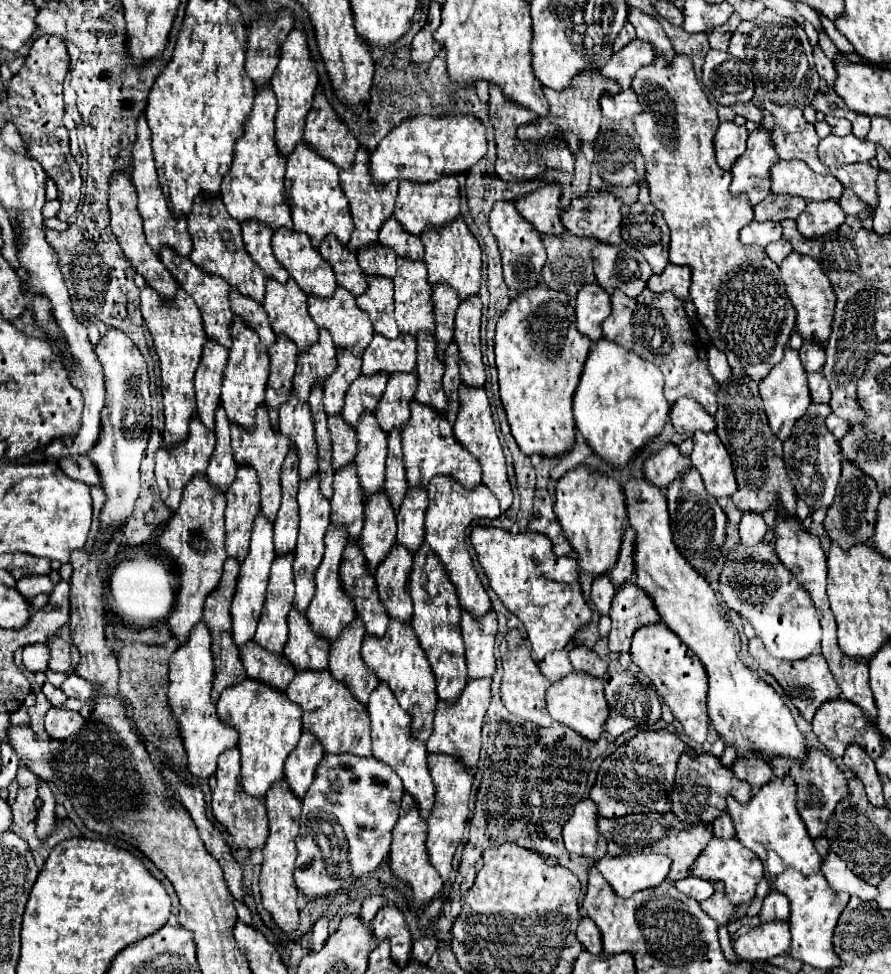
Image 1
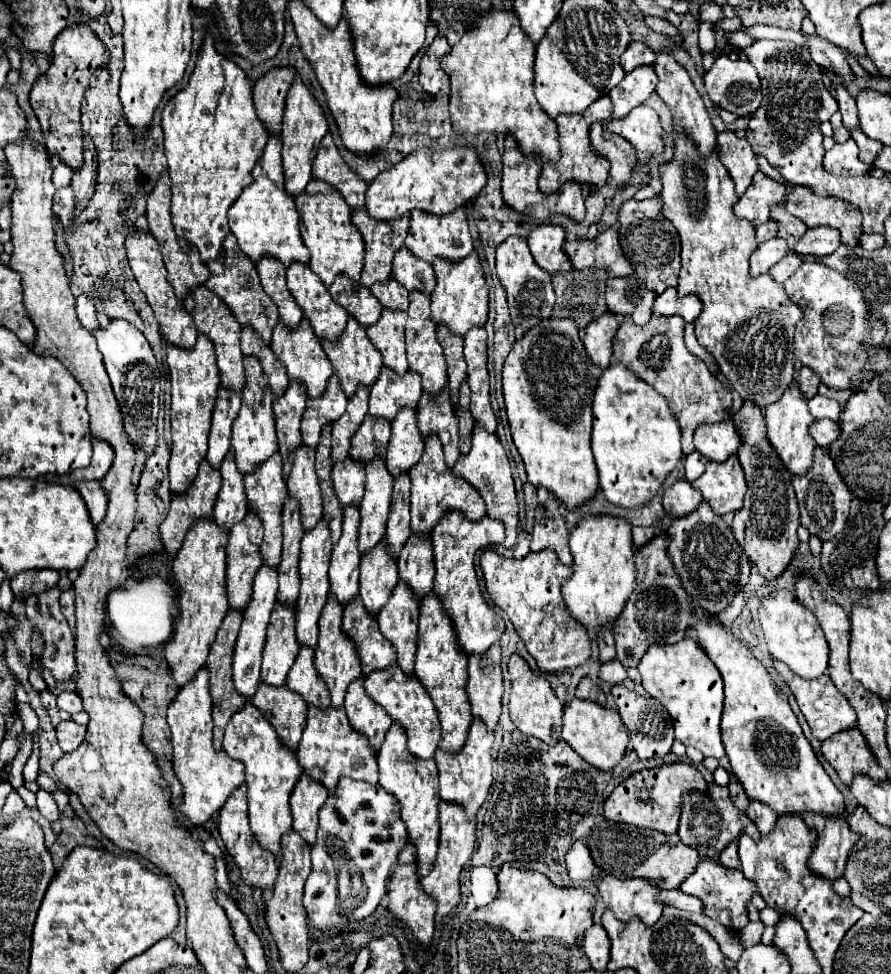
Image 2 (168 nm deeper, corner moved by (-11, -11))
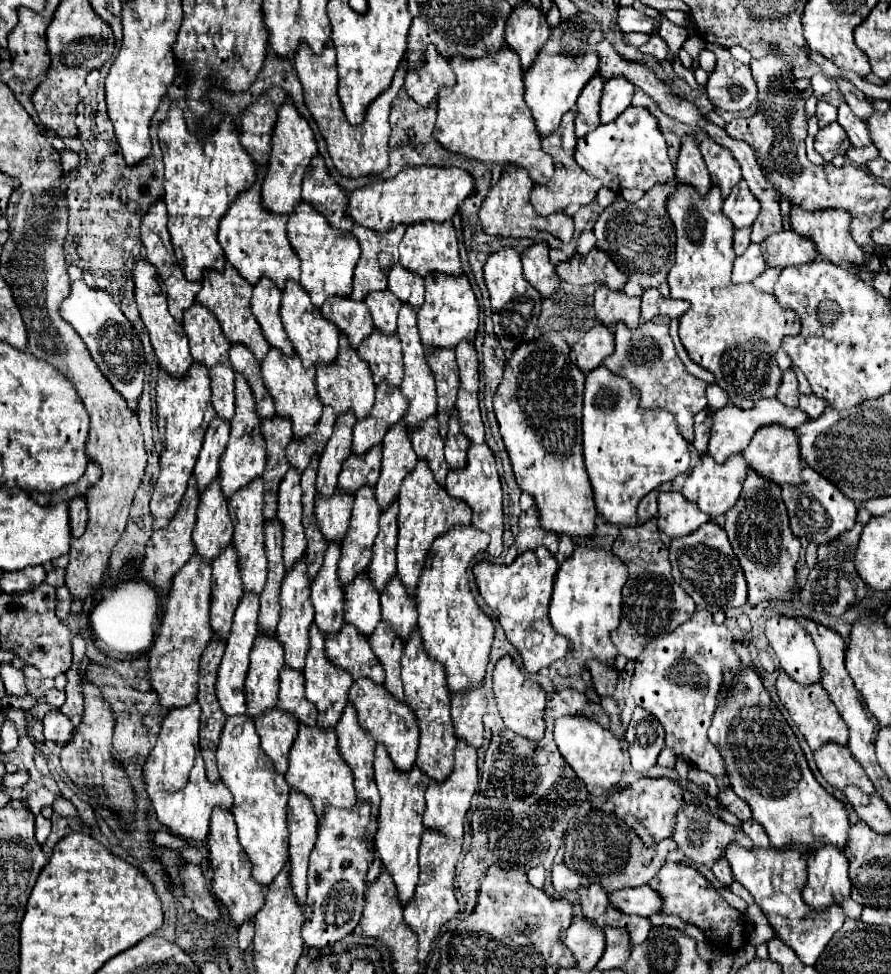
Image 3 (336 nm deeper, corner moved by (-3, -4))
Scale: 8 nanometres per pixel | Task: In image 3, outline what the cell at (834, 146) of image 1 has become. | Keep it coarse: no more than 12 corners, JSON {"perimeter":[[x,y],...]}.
{"perimeter":[[837,122],[821,128],[815,150],[825,162],[843,156],[851,142]]}

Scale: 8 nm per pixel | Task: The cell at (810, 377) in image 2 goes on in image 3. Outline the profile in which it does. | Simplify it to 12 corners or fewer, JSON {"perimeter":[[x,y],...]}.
{"perimeter":[[793,368],[783,372],[777,398],[799,406],[799,384]]}

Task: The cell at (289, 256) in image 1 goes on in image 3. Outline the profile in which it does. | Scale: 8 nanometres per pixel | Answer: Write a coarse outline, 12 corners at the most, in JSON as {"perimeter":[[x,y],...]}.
{"perimeter":[[297,282],[281,320],[307,368],[337,358],[339,330]]}

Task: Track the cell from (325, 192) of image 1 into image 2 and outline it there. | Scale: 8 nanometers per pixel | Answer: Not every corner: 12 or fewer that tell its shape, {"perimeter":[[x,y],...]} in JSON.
{"perimeter":[[311,179],[295,197],[309,269],[361,279],[365,245],[343,197]]}

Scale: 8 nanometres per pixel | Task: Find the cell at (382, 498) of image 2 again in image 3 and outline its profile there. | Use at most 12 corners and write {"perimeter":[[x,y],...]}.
{"perimeter":[[371,486],[355,494],[341,542],[339,580],[347,586],[371,562],[379,502]]}

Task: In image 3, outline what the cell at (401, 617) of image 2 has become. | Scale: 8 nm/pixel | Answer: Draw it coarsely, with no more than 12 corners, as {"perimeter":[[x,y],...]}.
{"perimeter":[[379,622],[369,644],[385,668],[387,690],[403,700],[403,642]]}

